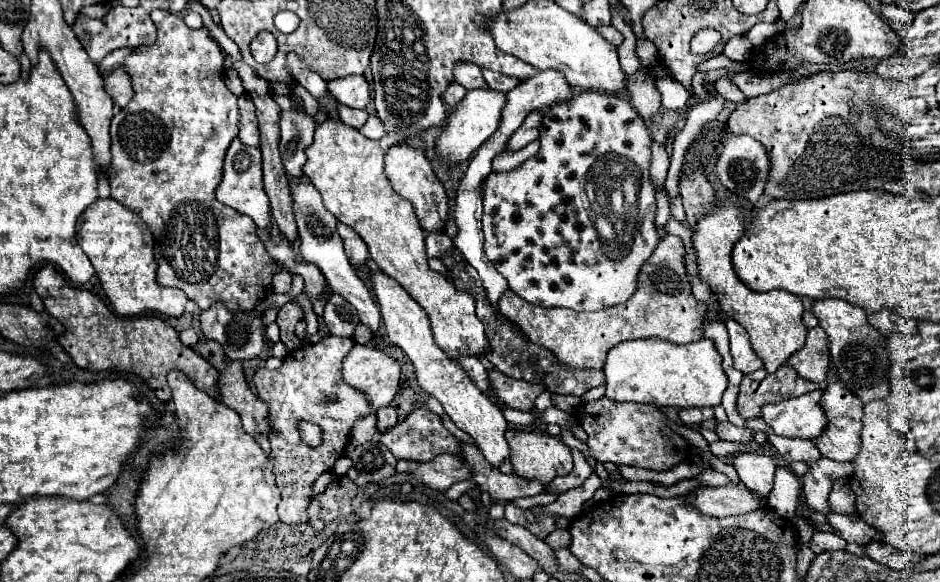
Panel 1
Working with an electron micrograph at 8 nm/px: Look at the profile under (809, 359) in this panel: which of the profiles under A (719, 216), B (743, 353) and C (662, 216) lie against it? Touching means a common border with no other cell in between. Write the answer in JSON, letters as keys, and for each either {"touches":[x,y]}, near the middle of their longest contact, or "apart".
{"A":{"touches":[797,349]},"B":"apart","C":"apart"}

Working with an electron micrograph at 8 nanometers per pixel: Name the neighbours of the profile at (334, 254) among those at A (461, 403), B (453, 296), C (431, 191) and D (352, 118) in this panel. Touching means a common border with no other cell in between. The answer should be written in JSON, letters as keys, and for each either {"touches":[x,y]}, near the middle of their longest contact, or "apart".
{"A":{"touches":[378,308]},"B":{"touches":[321,198]},"C":"apart","D":"apart"}

